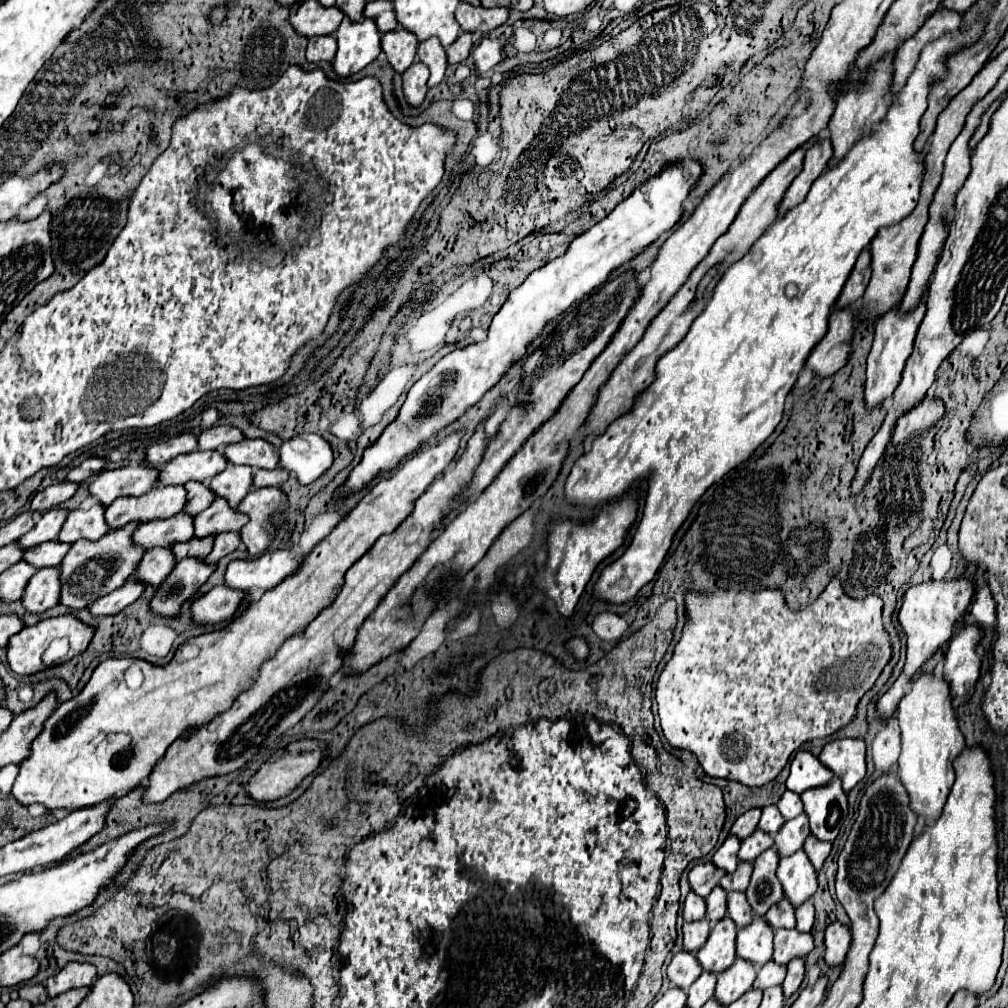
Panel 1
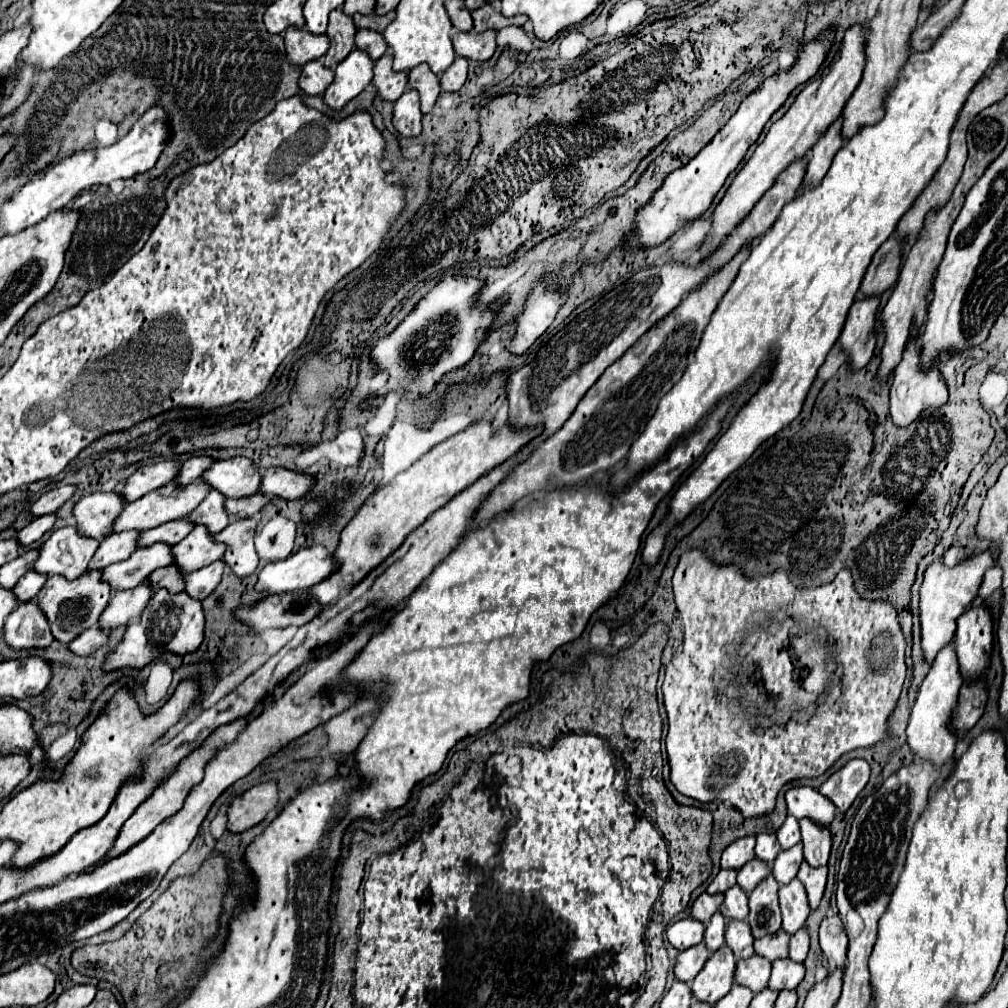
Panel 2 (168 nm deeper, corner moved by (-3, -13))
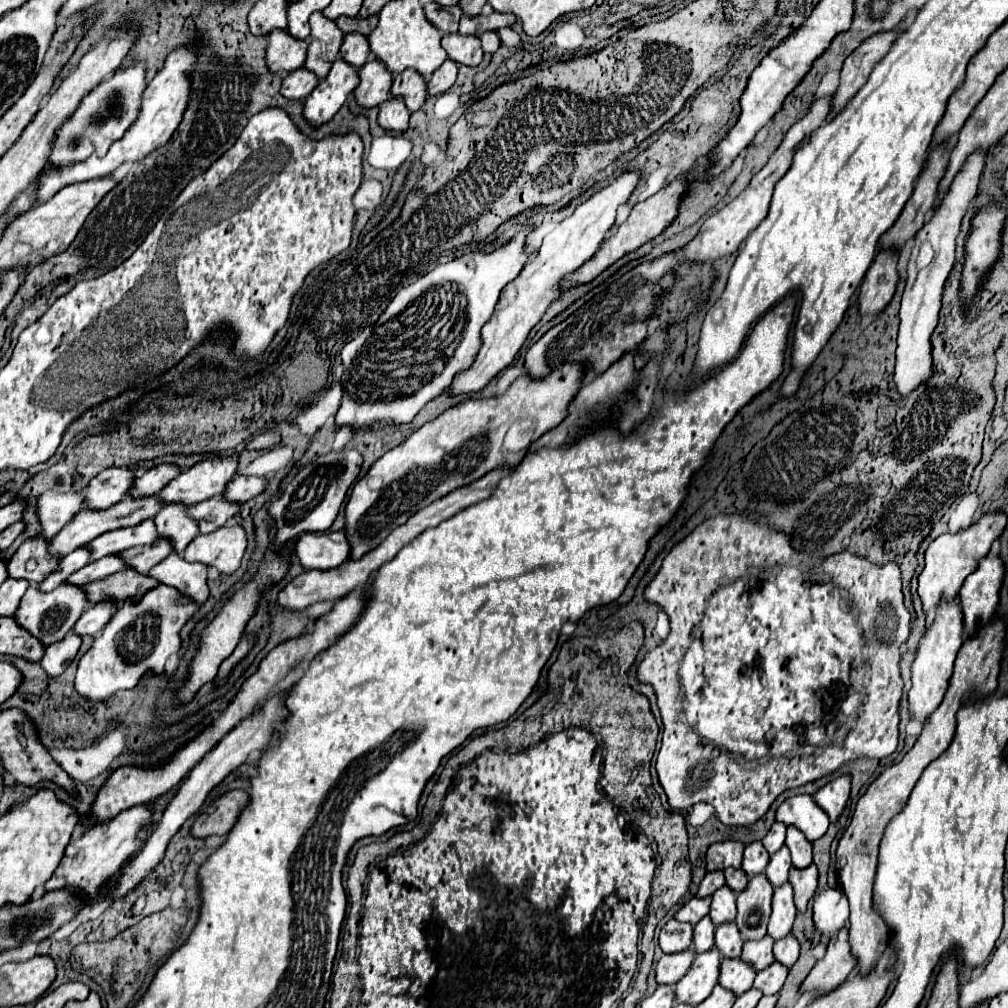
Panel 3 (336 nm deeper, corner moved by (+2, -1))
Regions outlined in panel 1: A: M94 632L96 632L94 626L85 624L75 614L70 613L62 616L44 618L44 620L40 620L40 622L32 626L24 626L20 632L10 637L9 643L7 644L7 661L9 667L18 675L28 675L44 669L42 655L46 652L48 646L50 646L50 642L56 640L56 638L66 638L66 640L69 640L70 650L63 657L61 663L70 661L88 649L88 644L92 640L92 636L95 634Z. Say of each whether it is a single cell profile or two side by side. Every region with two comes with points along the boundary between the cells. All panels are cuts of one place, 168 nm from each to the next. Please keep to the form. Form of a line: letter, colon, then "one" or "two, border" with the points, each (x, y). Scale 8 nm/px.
A: one

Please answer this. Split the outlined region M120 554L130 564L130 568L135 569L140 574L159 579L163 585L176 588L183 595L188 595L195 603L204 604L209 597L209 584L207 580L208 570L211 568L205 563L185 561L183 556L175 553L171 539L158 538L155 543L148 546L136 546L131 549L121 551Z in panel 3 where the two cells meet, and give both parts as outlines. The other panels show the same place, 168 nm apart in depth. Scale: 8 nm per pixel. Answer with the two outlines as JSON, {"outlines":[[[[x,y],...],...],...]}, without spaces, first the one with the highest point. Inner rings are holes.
{"outlines":[[[[158,538],[155,543],[148,546],[136,546],[131,549],[121,551],[120,554],[130,564],[130,568],[135,569],[140,574],[148,574],[158,563],[161,563],[175,552],[171,539]]],[[[174,552],[152,567],[148,576],[159,579],[163,585],[176,588],[195,603],[204,604],[209,597],[207,575],[210,568],[205,563],[185,561],[183,556]]]]}

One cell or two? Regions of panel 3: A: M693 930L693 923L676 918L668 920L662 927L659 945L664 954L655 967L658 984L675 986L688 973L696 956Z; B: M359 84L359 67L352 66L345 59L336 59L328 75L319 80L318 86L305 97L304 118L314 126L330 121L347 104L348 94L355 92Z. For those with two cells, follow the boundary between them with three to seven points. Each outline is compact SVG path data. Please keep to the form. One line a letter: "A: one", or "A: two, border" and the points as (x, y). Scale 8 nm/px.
A: two, border (692, 948), (688, 947), (678, 952), (664, 954)
B: one

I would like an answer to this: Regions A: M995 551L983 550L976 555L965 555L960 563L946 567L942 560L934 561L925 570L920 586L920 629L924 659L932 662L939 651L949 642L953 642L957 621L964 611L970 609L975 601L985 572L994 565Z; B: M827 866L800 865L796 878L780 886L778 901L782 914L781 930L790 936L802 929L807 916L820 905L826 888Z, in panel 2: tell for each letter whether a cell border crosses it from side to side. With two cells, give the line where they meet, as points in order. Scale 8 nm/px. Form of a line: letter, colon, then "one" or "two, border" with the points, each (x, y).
A: one
B: two, border (796, 877), (804, 887), (808, 907), (811, 910)

